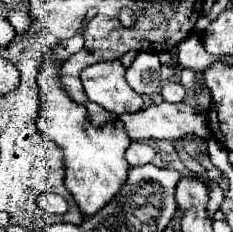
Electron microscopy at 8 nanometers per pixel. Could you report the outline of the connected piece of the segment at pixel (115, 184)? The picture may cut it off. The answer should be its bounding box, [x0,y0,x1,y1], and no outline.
[38,36,132,216]

